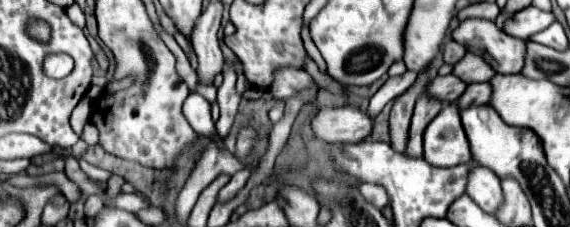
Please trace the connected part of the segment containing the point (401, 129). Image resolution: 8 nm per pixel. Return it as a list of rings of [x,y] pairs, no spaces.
[[[425,72],[419,74],[417,82],[397,98],[397,102],[393,104],[391,110],[391,118],[389,118],[389,136],[391,136],[391,146],[393,150],[405,154],[407,150],[407,140],[409,140],[409,124],[411,124],[411,114],[413,114],[413,106],[415,100],[421,96],[421,90],[427,82]]]

